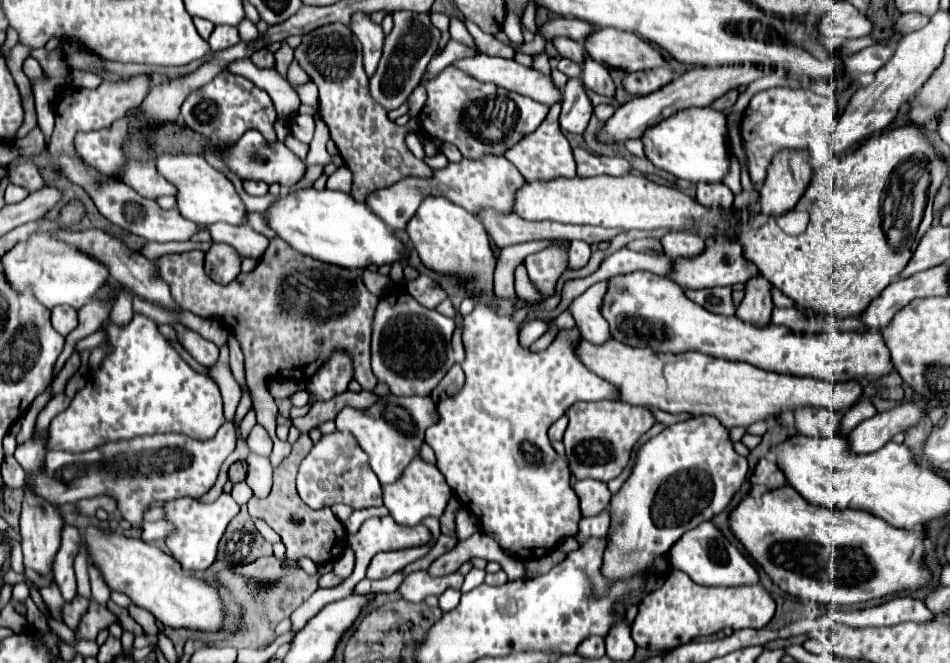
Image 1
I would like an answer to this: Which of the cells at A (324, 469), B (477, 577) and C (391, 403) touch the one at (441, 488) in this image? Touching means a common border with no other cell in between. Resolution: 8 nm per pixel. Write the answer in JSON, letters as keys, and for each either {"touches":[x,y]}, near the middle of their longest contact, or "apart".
{"A":{"touches":[381,494]},"B":"apart","C":{"touches":[403,471]}}

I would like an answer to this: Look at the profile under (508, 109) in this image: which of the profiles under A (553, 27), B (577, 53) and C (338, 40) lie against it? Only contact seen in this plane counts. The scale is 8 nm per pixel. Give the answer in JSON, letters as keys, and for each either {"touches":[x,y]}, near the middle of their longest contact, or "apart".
{"A":"apart","B":"apart","C":{"touches":[420,123]}}

